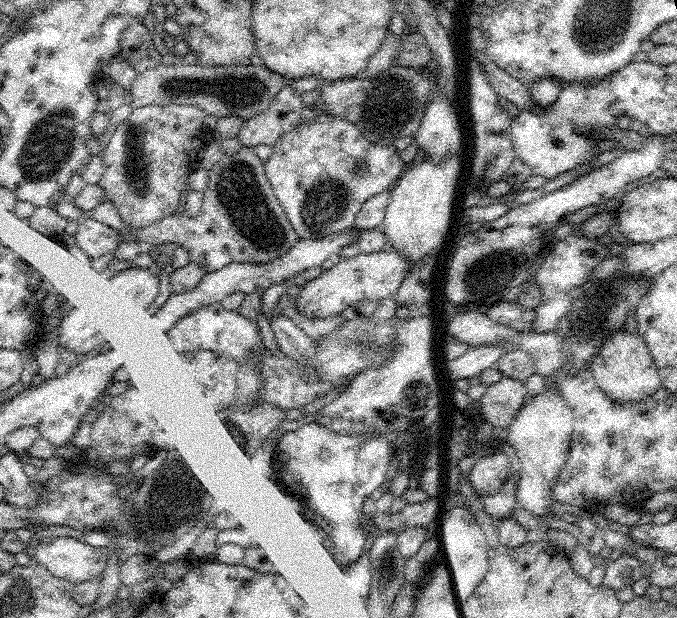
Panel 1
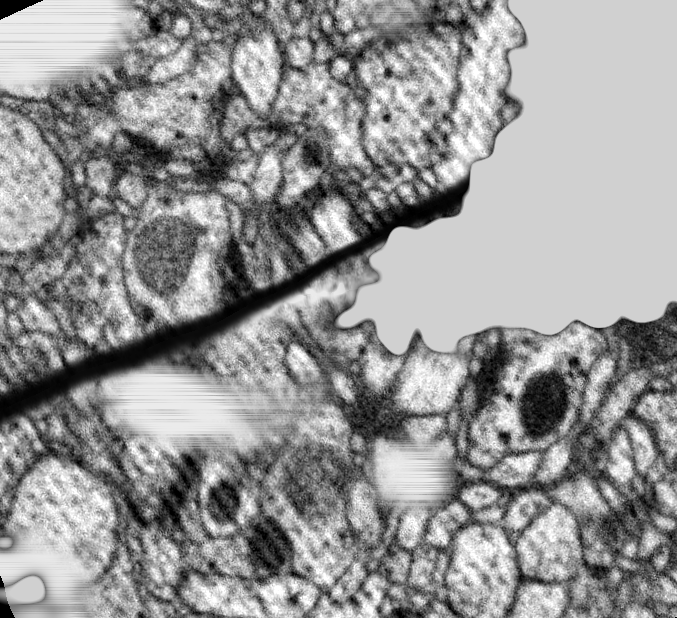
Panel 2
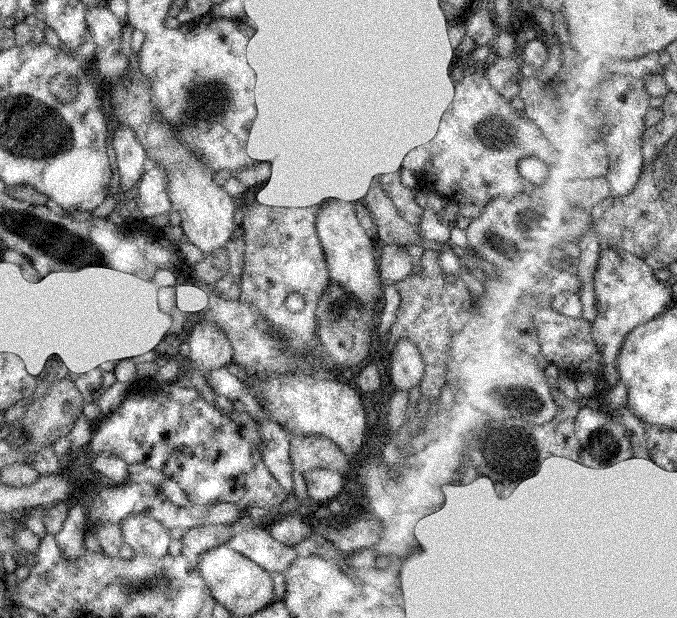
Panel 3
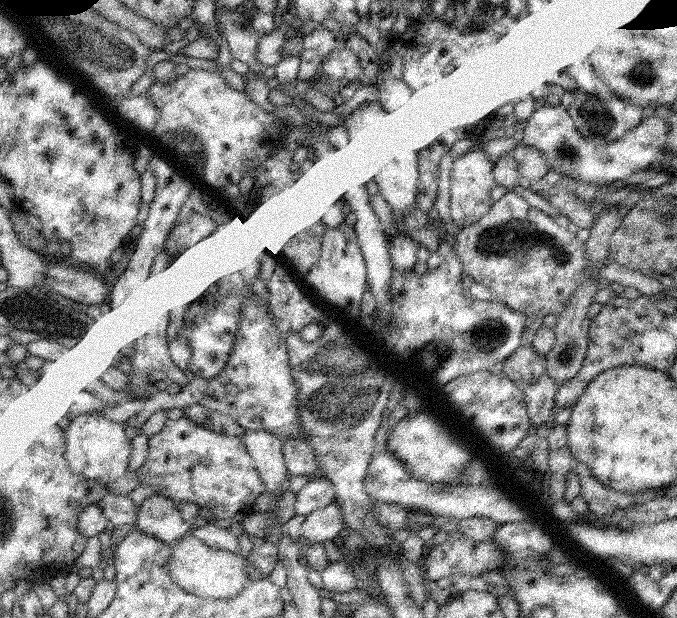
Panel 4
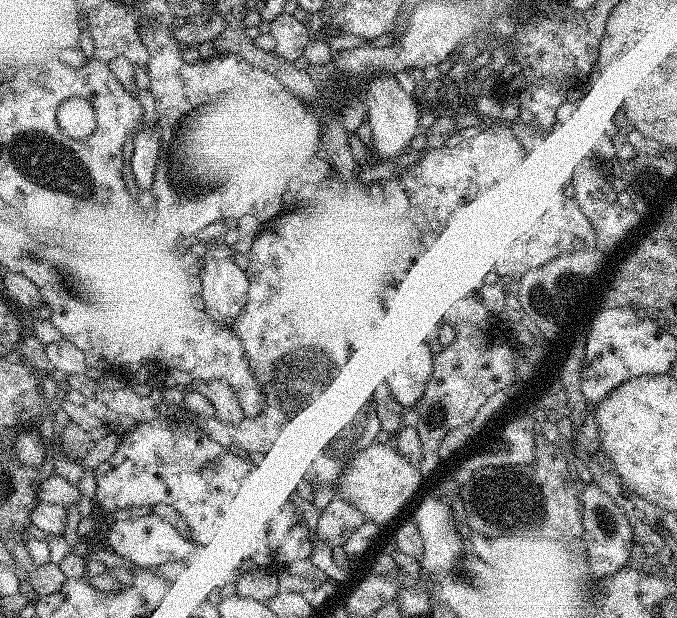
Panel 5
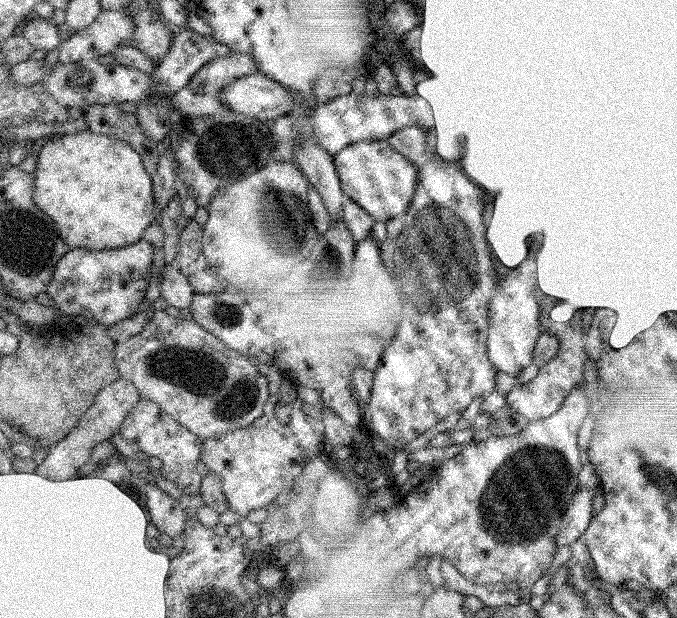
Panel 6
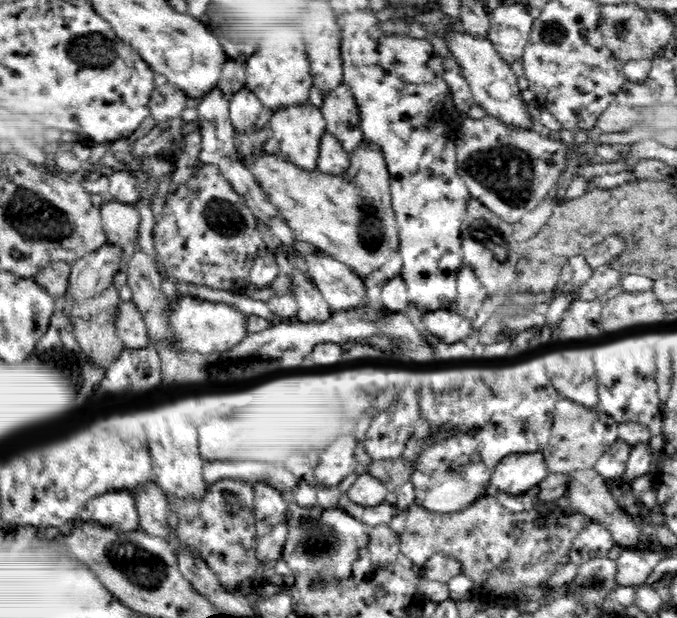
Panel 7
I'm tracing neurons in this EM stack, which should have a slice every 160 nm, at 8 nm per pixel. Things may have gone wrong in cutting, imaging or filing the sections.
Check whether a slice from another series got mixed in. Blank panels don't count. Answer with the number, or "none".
7

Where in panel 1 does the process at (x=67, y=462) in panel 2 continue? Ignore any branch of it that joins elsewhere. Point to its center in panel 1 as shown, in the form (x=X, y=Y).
(x=318, y=14)

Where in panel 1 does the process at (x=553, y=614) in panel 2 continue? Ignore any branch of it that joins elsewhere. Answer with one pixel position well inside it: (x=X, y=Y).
(x=624, y=368)

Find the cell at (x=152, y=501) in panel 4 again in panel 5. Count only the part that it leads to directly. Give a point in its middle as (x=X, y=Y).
(x=146, y=543)

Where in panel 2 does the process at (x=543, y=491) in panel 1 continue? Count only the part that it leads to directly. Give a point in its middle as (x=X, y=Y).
(x=551, y=549)

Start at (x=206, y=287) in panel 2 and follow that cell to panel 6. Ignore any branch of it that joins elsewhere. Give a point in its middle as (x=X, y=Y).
(x=258, y=462)

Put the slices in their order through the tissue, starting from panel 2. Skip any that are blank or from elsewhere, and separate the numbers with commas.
2, 3, 5, 6, 4, 1

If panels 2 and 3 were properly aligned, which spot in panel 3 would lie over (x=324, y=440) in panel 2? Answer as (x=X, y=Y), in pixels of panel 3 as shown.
(x=411, y=415)

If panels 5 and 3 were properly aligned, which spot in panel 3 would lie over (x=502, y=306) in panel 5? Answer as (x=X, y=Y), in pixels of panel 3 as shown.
(x=446, y=229)

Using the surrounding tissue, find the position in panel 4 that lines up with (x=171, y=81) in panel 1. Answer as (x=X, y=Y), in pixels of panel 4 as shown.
(x=591, y=279)

